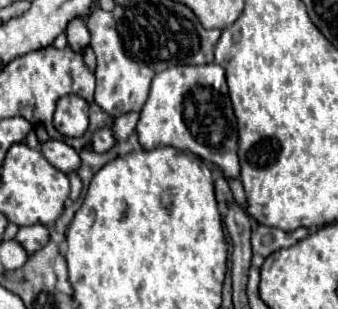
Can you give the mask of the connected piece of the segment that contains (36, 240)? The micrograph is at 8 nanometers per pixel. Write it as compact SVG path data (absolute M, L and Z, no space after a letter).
M29 225L29 227L19 227L17 241L25 247L25 251L31 255L39 249L43 249L49 243L49 229L45 225Z

